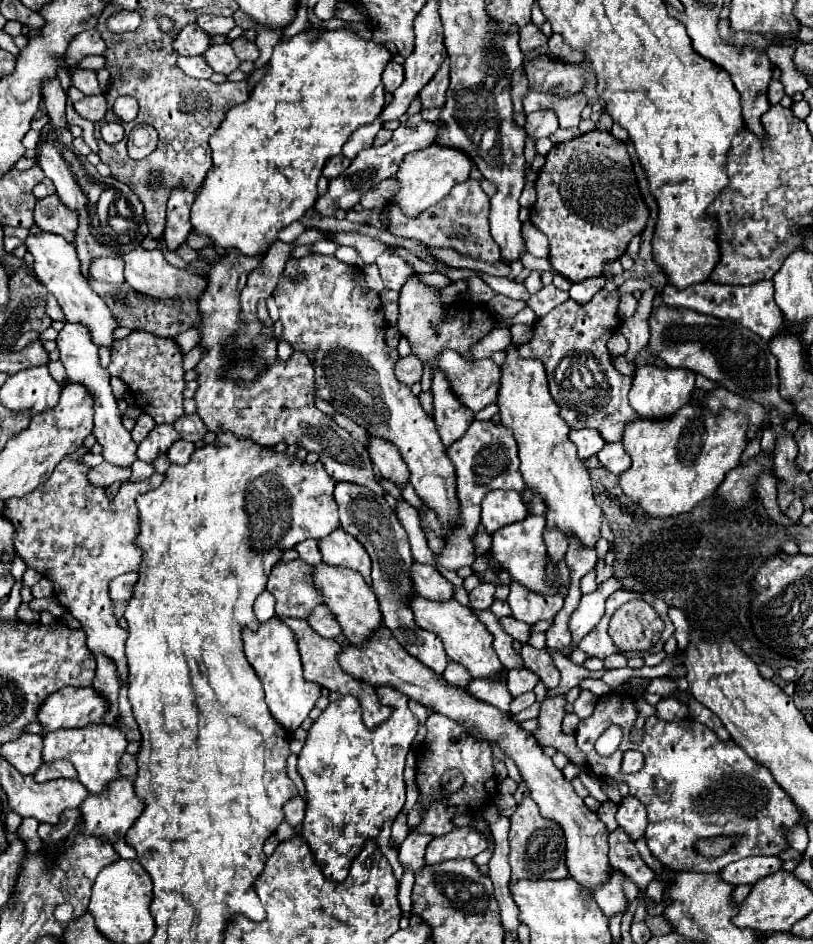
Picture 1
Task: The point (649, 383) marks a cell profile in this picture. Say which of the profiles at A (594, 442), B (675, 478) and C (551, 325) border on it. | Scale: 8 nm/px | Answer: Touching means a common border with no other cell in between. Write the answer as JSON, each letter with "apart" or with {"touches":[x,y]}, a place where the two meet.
{"A":"apart","B":{"touches":[663,420]},"C":{"touches":[628,399]}}

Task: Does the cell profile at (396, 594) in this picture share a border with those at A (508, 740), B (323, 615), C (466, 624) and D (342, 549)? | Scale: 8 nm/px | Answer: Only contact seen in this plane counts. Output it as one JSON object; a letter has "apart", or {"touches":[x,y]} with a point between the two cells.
{"A":{"touches":[410,653]},"B":"apart","C":{"touches":[427,630]},"D":{"touches":[363,547]}}

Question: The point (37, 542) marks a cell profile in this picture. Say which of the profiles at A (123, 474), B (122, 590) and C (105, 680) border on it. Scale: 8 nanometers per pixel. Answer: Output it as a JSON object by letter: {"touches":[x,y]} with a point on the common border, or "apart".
{"A":{"touches":[91,482]},"B":{"touches":[115,578]},"C":{"touches":[111,659]}}

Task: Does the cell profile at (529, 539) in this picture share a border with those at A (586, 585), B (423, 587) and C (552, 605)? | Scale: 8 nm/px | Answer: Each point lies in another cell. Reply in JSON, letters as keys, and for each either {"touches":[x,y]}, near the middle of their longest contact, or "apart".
{"A":"apart","B":"apart","C":{"touches":[532,592]}}

